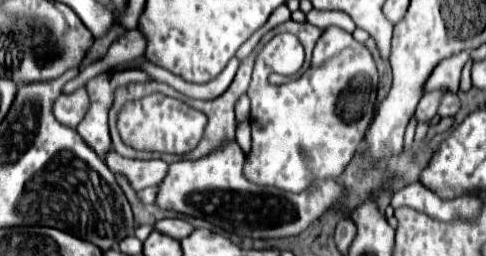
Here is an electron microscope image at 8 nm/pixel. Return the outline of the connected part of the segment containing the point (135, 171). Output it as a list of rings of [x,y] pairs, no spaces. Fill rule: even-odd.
[[[115,150],[105,156],[105,162],[111,172],[123,174],[133,190],[157,186],[159,180],[163,180],[163,174],[167,172],[167,162],[163,160],[131,160],[119,156]]]

